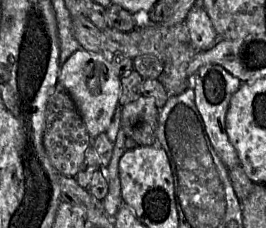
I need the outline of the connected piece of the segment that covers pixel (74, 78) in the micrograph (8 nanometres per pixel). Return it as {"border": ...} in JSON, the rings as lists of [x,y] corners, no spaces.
{"border":[[[76,51],[60,68],[59,82],[65,87],[93,139],[109,128],[119,104],[121,77],[105,52]]]}

